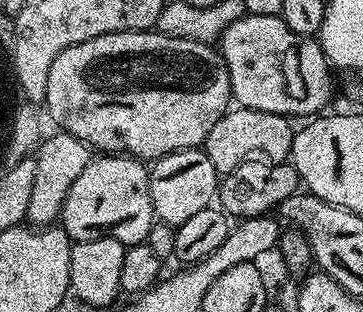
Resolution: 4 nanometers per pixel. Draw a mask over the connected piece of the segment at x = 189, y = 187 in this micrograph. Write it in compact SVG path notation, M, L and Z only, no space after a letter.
M191 147L175 151L155 160L148 173L150 185L150 201L153 216L161 223L168 223L177 228L194 213L202 213L202 209L213 206L218 195L218 176L210 157L200 147Z

